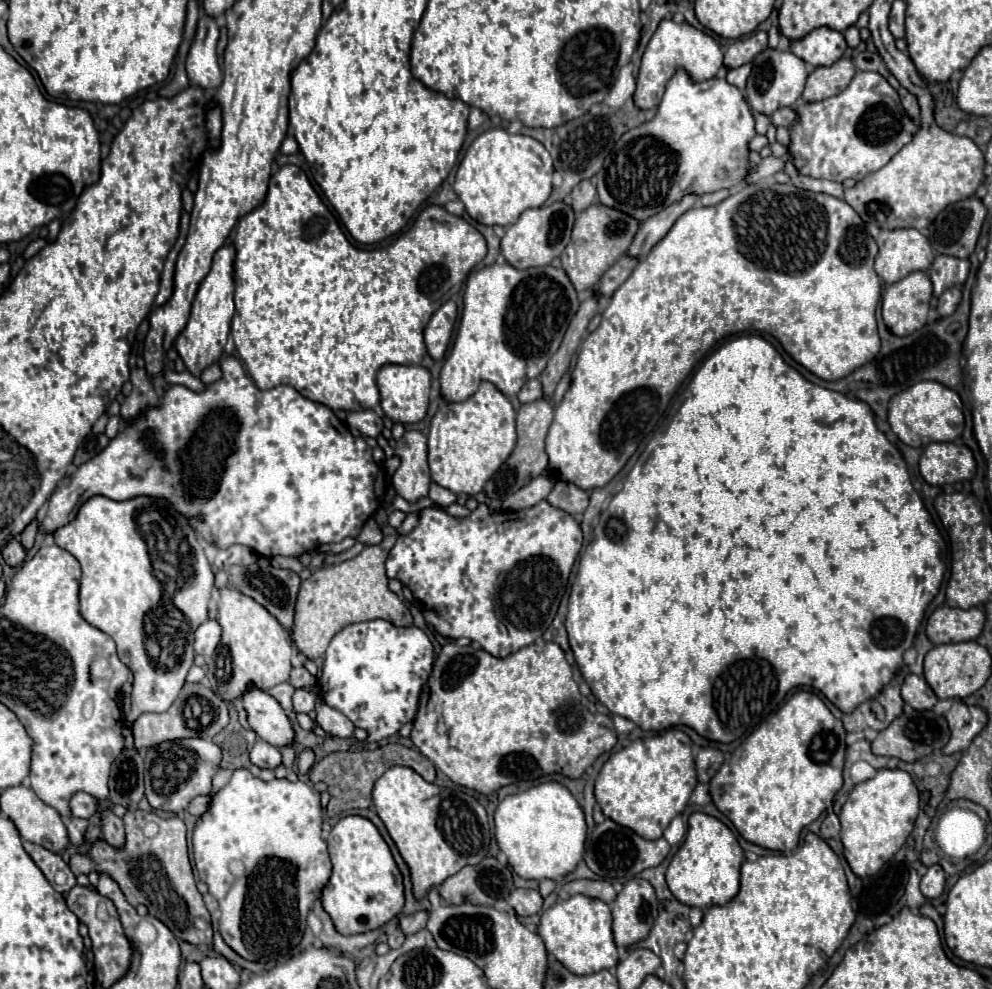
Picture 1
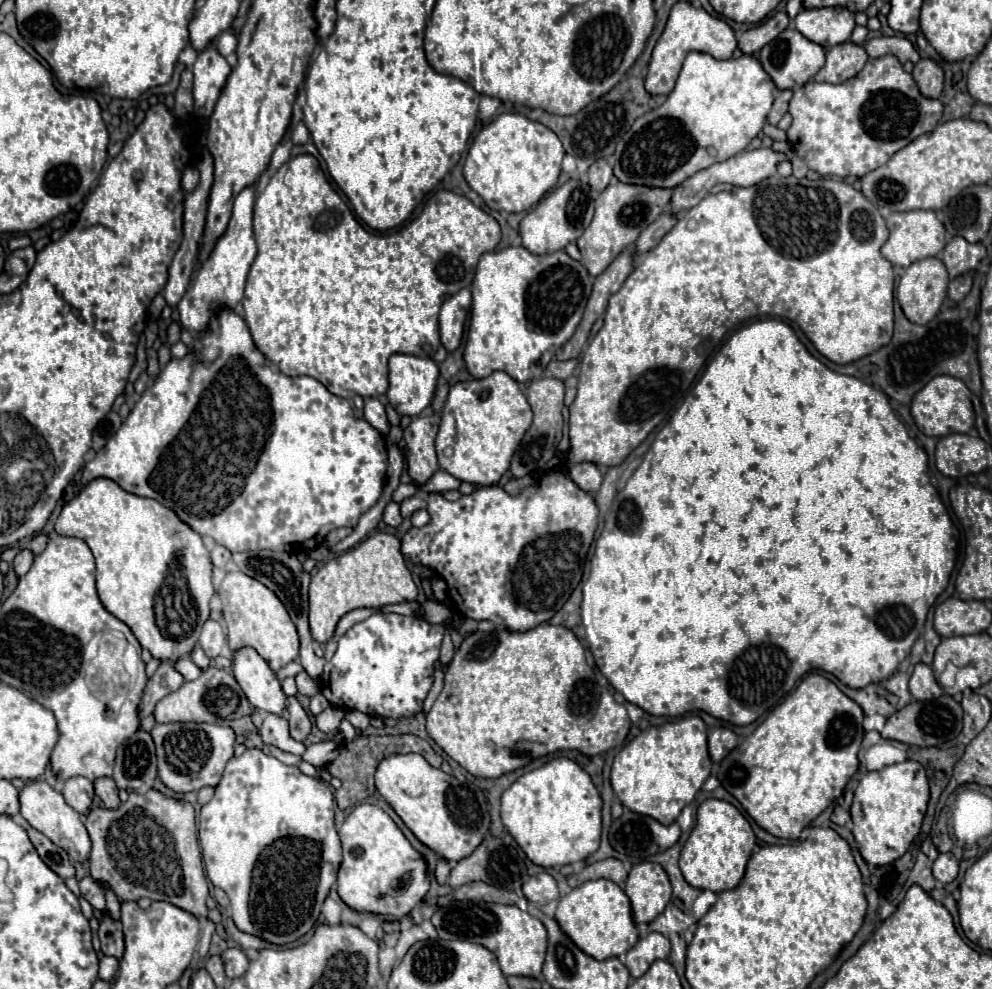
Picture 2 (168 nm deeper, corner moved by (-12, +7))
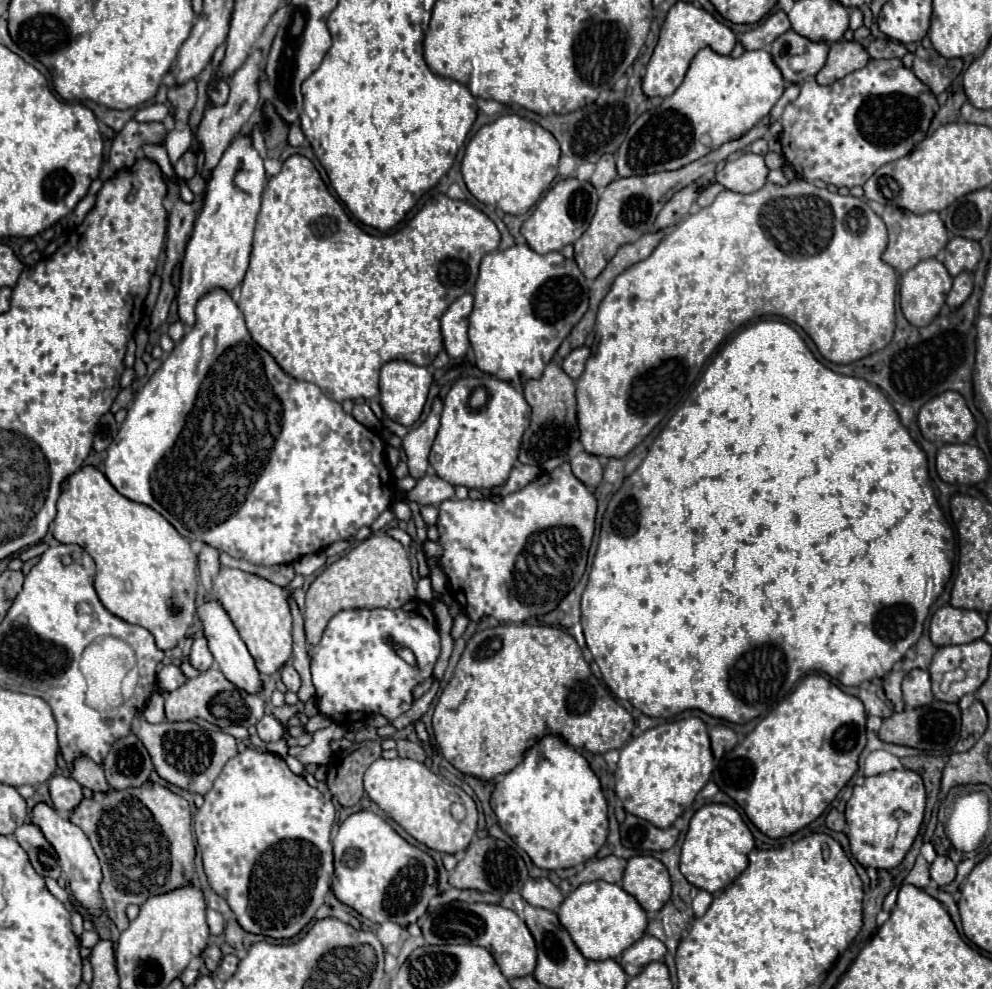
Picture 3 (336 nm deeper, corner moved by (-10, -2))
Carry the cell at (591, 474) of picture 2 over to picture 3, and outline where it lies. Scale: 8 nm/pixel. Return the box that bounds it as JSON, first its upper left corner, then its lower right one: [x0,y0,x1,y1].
[570,452,602,488]

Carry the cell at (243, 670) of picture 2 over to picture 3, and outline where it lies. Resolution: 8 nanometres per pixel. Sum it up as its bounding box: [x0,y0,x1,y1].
[196,600,262,694]

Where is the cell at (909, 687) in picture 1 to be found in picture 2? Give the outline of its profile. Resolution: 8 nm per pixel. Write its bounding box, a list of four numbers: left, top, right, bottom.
[910,663,944,701]

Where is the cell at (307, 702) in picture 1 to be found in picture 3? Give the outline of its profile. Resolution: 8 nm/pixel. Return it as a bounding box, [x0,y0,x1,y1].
[280,662,300,692]

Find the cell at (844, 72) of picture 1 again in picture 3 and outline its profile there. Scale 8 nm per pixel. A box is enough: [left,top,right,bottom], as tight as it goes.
[816,42,870,86]

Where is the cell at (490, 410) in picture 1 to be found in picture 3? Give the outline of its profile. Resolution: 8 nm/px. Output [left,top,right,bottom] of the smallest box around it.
[430,374,530,490]

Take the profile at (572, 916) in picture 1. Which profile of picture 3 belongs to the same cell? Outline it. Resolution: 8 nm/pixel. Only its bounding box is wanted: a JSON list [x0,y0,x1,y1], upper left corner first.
[558,880,646,960]

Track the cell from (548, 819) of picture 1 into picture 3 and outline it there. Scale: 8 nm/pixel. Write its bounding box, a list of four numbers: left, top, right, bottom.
[490,734,608,870]

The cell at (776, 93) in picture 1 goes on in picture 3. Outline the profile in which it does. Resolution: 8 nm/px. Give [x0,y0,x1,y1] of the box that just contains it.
[770,30,828,84]

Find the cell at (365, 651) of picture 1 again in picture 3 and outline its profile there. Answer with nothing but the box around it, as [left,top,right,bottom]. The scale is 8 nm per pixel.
[310,602,440,726]

